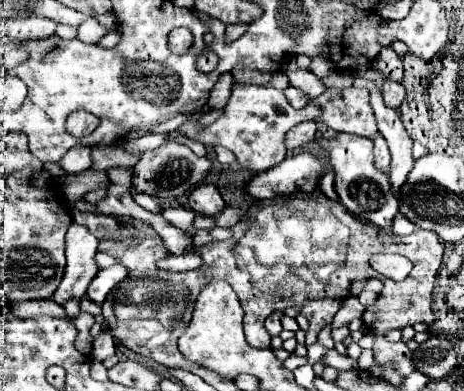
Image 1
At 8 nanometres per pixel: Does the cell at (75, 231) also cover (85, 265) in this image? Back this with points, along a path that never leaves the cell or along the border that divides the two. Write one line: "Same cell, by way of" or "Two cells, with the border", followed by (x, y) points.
Same cell, by way of (83, 248)

